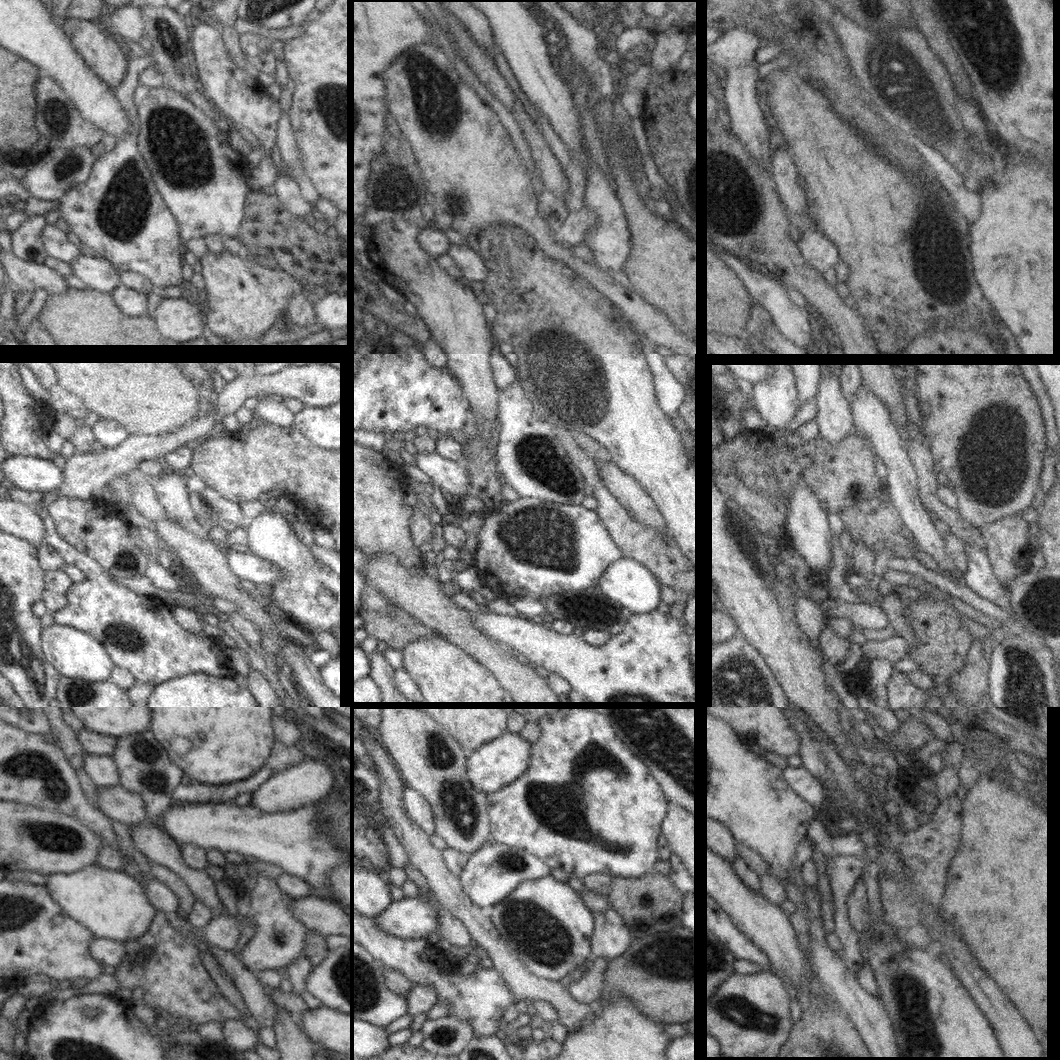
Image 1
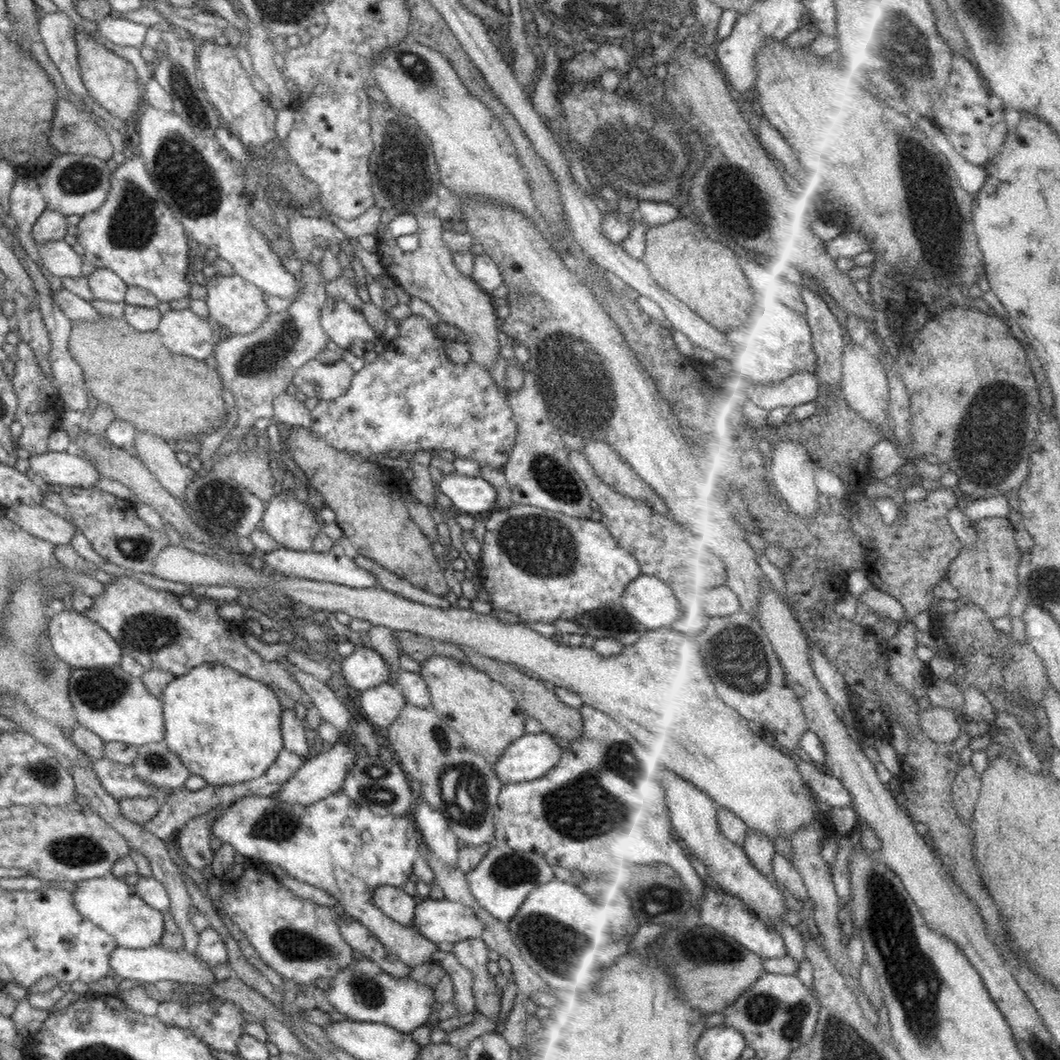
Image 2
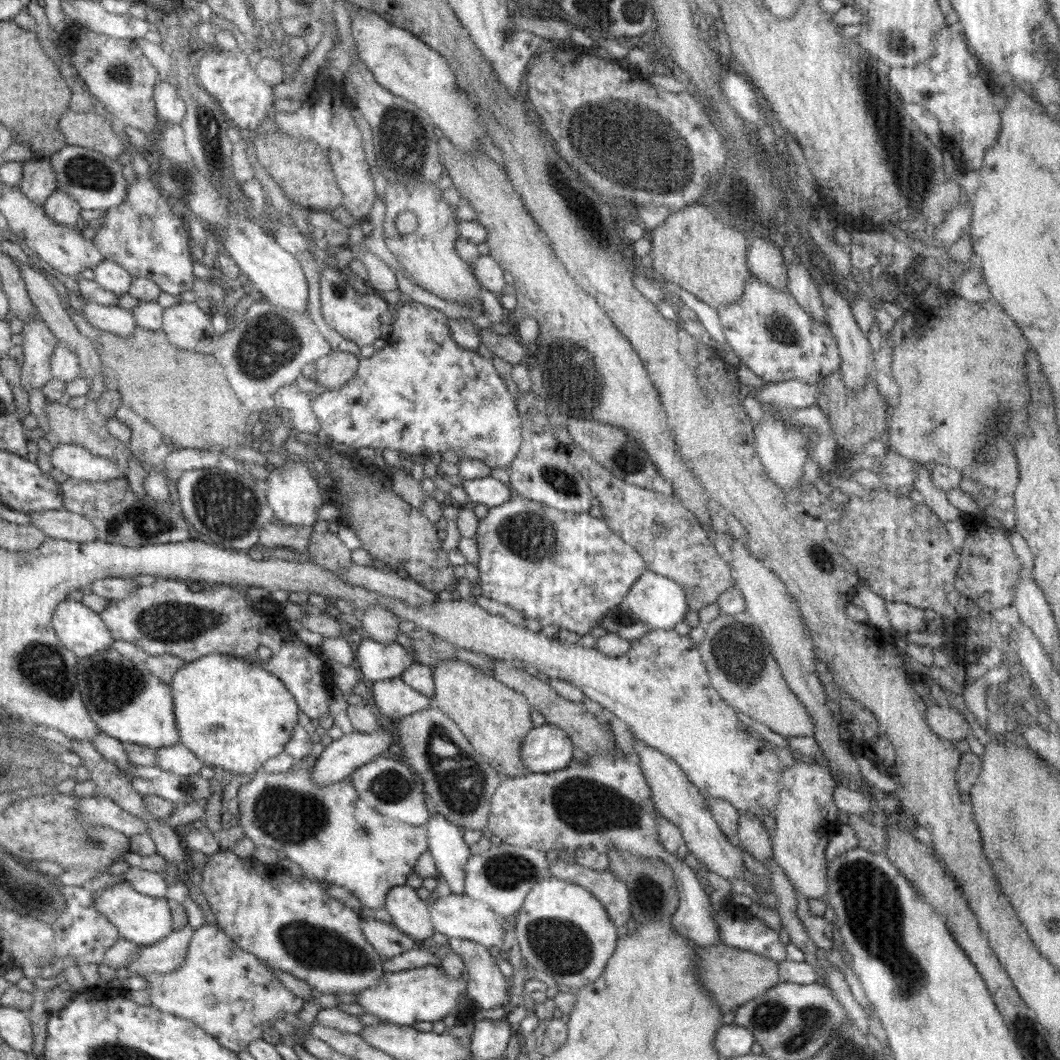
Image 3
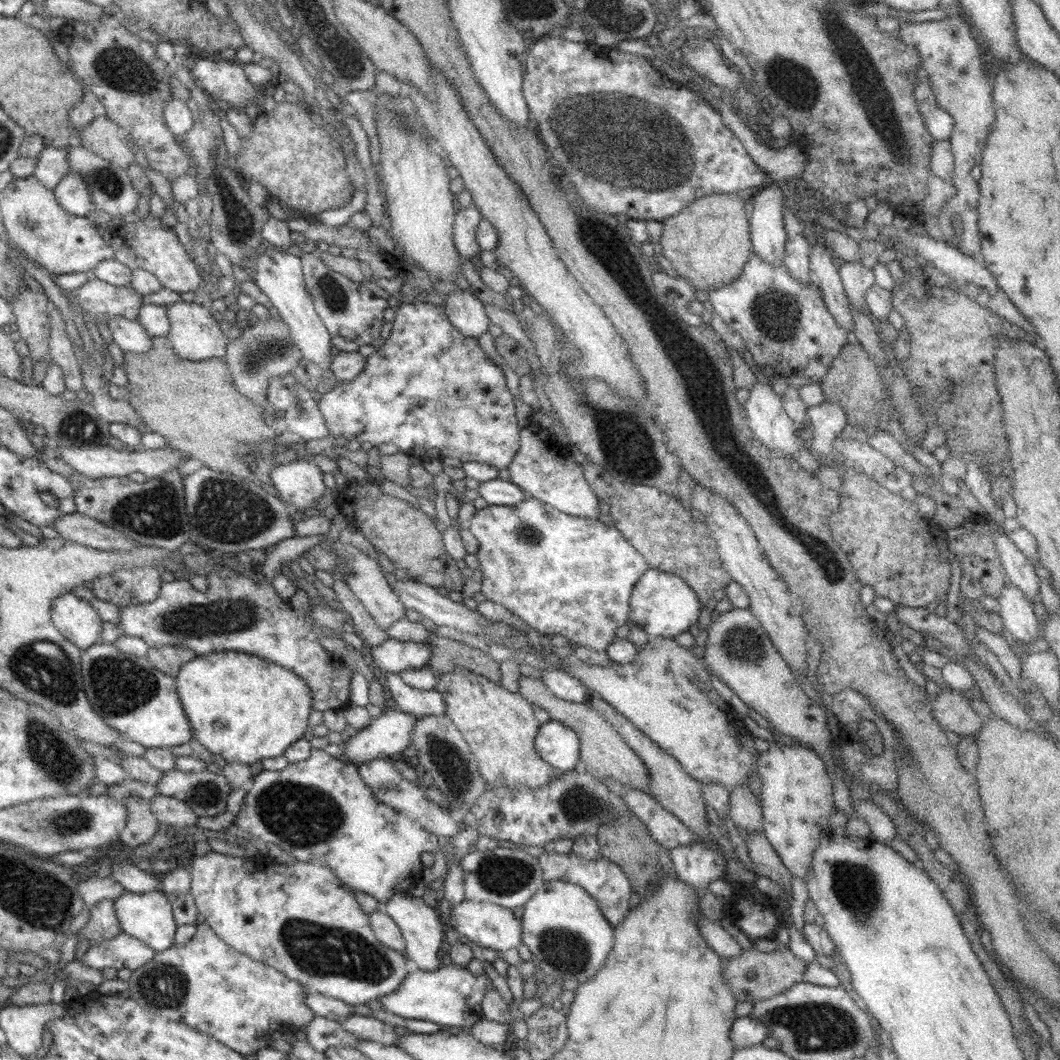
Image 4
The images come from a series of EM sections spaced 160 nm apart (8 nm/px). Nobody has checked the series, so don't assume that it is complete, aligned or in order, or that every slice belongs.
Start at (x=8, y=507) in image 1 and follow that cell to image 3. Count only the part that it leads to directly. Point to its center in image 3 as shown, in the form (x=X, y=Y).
(x=60, y=525)

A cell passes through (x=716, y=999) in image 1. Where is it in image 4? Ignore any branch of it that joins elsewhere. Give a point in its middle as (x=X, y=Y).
(x=820, y=1025)

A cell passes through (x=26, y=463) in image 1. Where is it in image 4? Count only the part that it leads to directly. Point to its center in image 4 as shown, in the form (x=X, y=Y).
(x=105, y=462)

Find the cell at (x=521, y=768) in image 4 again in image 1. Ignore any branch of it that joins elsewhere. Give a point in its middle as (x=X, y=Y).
(x=452, y=683)

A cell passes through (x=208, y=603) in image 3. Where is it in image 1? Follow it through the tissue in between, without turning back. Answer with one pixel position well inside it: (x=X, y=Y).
(x=138, y=632)

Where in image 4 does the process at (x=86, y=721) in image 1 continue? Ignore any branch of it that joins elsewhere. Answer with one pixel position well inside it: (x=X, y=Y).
(x=127, y=693)

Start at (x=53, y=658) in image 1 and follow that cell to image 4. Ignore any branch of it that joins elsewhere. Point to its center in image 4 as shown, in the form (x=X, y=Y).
(x=74, y=619)

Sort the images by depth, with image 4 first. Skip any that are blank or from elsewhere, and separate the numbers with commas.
4, 3, 2, 1

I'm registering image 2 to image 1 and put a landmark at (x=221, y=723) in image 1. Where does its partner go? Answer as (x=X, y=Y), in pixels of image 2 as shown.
(x=222, y=728)

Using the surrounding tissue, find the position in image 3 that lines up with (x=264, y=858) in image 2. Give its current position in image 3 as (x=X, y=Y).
(x=266, y=853)

